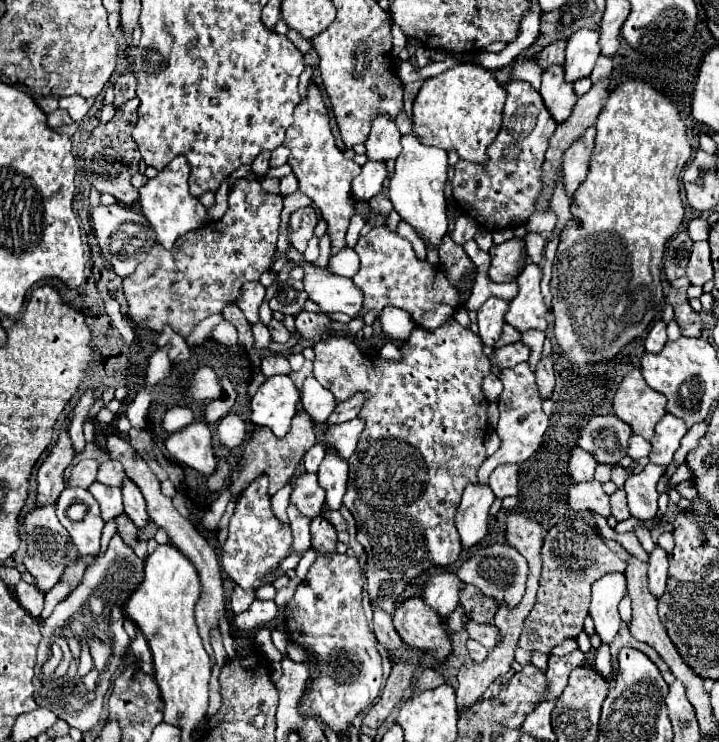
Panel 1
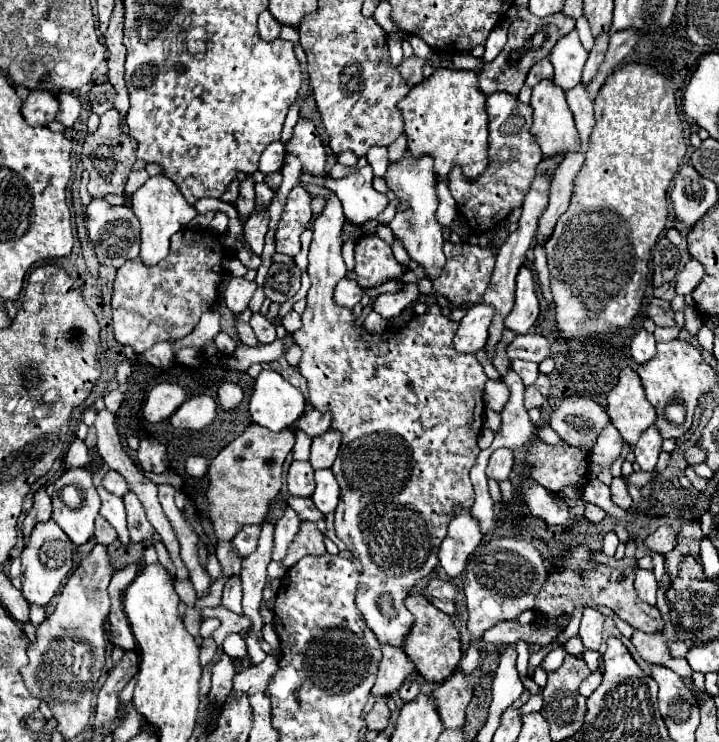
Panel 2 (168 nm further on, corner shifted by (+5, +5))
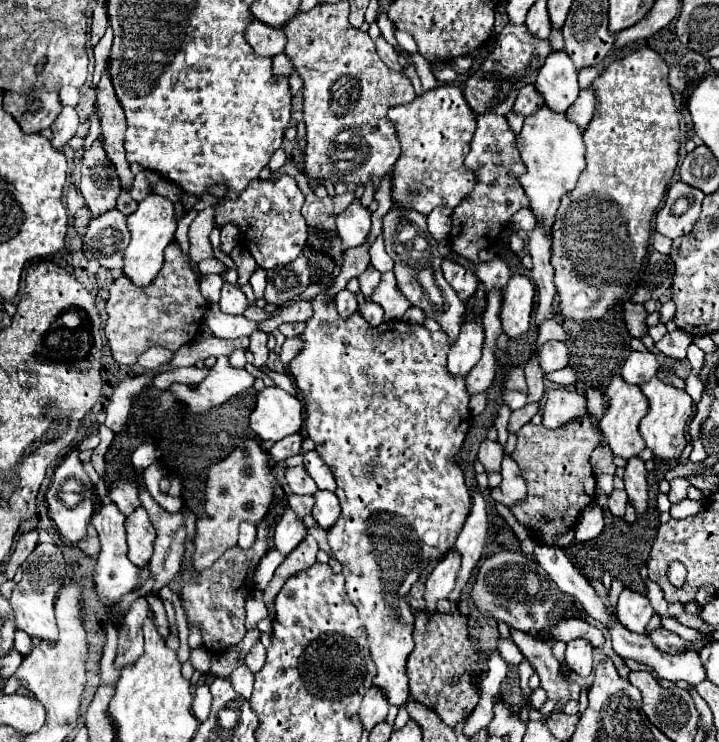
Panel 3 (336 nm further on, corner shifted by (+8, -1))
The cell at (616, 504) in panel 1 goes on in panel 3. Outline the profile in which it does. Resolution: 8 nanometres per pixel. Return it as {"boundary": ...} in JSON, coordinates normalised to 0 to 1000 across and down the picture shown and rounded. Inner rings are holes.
{"boundary":[[[855,659],[847,667],[847,689],[855,697],[866,697],[869,694],[869,681],[872,681],[872,664],[866,659]]]}

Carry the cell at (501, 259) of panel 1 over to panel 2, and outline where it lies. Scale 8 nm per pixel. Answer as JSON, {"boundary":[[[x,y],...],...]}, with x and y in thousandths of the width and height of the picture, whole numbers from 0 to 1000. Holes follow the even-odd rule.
{"boundary":[[[618,327],[618,344],[620,344],[620,360],[615,371],[601,381],[606,395],[618,398],[620,403],[631,408],[668,408],[670,398],[679,387],[682,371],[687,365],[687,349],[690,349],[690,336],[687,333],[665,333],[665,330],[651,330],[651,327]]]}

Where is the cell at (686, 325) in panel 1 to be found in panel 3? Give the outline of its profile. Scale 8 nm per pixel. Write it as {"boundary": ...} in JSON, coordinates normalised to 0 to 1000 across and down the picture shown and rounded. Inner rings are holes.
{"boundary":[[[872,406],[866,411],[869,416],[869,435],[872,435],[872,443],[880,454],[894,454],[900,449],[900,419],[894,414],[894,408],[878,408]]]}

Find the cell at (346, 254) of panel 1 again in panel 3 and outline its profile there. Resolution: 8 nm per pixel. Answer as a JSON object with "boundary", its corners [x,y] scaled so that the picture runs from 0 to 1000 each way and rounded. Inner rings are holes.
{"boundary":[[[501,394],[495,398],[498,406],[498,420],[508,427],[508,433],[513,433],[519,441],[524,441],[530,433],[533,433],[533,414],[519,408],[519,406],[510,406],[505,396]]]}

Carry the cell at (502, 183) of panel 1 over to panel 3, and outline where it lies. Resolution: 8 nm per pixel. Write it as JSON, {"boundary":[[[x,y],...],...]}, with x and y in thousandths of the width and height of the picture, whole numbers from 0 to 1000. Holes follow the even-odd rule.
{"boundary":[[[666,155],[663,158],[663,177],[655,190],[655,204],[647,212],[647,220],[663,236],[661,255],[630,282],[630,309],[624,327],[630,325],[630,336],[661,352],[666,336],[680,333],[680,327],[697,314],[697,309],[708,301],[713,287],[727,279],[736,279],[736,265],[722,247],[722,236],[733,230],[725,220],[716,179],[711,177],[708,166],[697,155]]]}

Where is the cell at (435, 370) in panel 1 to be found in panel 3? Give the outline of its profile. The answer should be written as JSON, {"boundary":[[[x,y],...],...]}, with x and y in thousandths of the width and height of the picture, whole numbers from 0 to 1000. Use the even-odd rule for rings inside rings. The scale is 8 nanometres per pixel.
{"boundary":[[[446,371],[444,373],[444,384],[449,384],[449,389],[435,400],[433,411],[435,411],[435,427],[427,430],[424,435],[424,446],[416,451],[421,460],[421,470],[405,484],[402,489],[402,500],[410,508],[410,519],[421,535],[421,546],[424,546],[424,584],[430,592],[438,594],[438,608],[446,613],[446,619],[458,627],[458,632],[463,635],[463,643],[469,648],[469,670],[474,678],[474,694],[469,699],[469,705],[458,713],[455,718],[455,729],[458,737],[466,748],[466,753],[477,761],[477,775],[483,783],[483,799],[485,807],[491,810],[491,815],[499,823],[499,832],[508,842],[510,850],[510,864],[513,864],[513,875],[516,875],[516,885],[524,896],[524,910],[519,915],[519,920],[530,929],[535,929],[535,937],[541,942],[544,950],[558,950],[566,945],[569,939],[569,923],[566,923],[566,910],[563,910],[563,891],[569,885],[569,880],[574,877],[574,821],[566,813],[566,799],[574,791],[574,786],[583,780],[583,775],[588,772],[588,767],[597,761],[597,756],[608,756],[619,748],[619,743],[624,743],[633,729],[636,721],[655,689],[655,667],[652,667],[652,656],[647,654],[647,643],[644,643],[644,632],[638,629],[638,608],[644,602],[644,594],[650,589],[652,573],[655,573],[655,554],[652,554],[652,527],[647,522],[647,508],[644,505],[627,505],[622,500],[622,473],[627,470],[624,454],[619,446],[597,446],[588,438],[572,438],[572,435],[530,435],[524,441],[516,441],[499,422],[491,422],[488,427],[477,430],[466,411],[458,403],[458,389],[463,387],[463,373],[460,371]]]}

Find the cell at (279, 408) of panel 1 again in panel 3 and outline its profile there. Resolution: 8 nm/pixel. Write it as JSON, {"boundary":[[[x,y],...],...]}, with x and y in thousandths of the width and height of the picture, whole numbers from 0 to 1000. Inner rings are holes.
{"boundary":[[[366,522],[357,530],[346,575],[366,594],[388,594],[421,573],[419,540],[388,522]]]}

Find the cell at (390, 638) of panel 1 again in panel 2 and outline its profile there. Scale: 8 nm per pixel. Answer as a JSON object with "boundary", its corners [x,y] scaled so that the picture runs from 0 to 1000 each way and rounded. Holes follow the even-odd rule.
{"boundary":[[[531,869],[531,877],[534,877],[534,885],[529,891],[523,920],[517,926],[517,937],[523,942],[545,939],[556,929],[556,923],[565,918],[565,912],[576,904],[576,896],[562,877],[545,869]]]}

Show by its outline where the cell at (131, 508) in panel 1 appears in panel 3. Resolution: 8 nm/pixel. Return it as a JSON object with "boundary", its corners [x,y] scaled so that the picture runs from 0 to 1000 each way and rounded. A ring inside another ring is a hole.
{"boundary":[[[191,683],[177,699],[174,699],[174,716],[177,716],[177,735],[179,735],[179,753],[199,764],[210,748],[213,748],[213,732],[216,732],[216,710],[207,702],[207,694],[199,683]]]}

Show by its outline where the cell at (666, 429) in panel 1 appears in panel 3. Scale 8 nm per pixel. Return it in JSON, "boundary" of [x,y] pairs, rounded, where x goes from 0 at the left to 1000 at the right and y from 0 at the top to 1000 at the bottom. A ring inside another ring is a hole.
{"boundary":[[[889,613],[878,616],[869,629],[866,648],[869,648],[869,662],[875,667],[875,675],[880,678],[886,691],[897,691],[897,686],[900,686],[900,648],[897,648],[897,643],[900,643],[897,621]]]}

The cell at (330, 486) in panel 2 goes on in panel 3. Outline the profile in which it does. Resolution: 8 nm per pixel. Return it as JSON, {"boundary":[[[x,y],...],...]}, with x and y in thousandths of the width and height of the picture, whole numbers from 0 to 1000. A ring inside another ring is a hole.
{"boundary":[[[441,662],[435,670],[438,670],[435,697],[449,713],[458,713],[469,702],[469,694],[474,691],[471,673],[463,662]]]}

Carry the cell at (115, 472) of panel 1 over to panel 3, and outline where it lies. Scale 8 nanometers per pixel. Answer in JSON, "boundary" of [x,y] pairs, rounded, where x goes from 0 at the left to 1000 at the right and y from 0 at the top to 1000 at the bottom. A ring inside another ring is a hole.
{"boundary":[[[166,648],[152,659],[152,673],[171,689],[171,694],[179,694],[188,683],[193,683],[193,667],[191,667],[191,656],[177,651],[177,648]]]}

